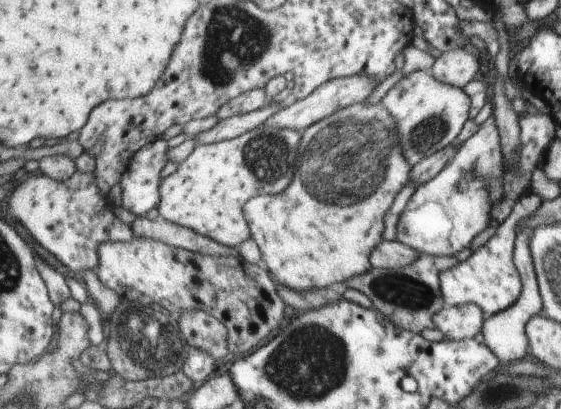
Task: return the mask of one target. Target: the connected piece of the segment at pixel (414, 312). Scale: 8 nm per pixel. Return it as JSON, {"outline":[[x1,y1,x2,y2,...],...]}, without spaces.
{"outline":[[423,253,407,267,395,269,372,267,367,273,351,278,351,288,367,295,374,308,394,324,420,334,424,329,435,329,433,316,445,306,440,291,439,273,449,267,453,269,459,262,459,259,453,256,439,257]]}

